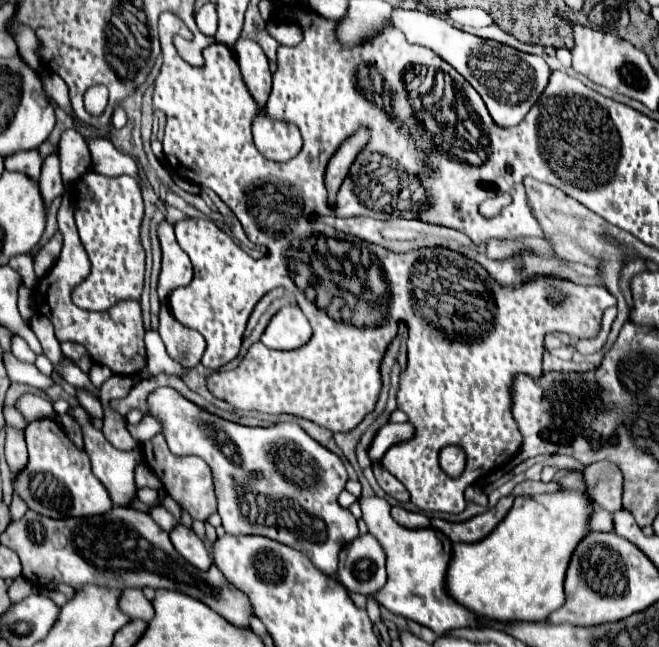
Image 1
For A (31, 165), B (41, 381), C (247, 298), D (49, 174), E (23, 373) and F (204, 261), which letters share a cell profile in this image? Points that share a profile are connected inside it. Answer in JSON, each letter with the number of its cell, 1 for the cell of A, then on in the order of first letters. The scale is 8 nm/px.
{"A":1,"B":2,"C":3,"D":4,"E":2,"F":3}

